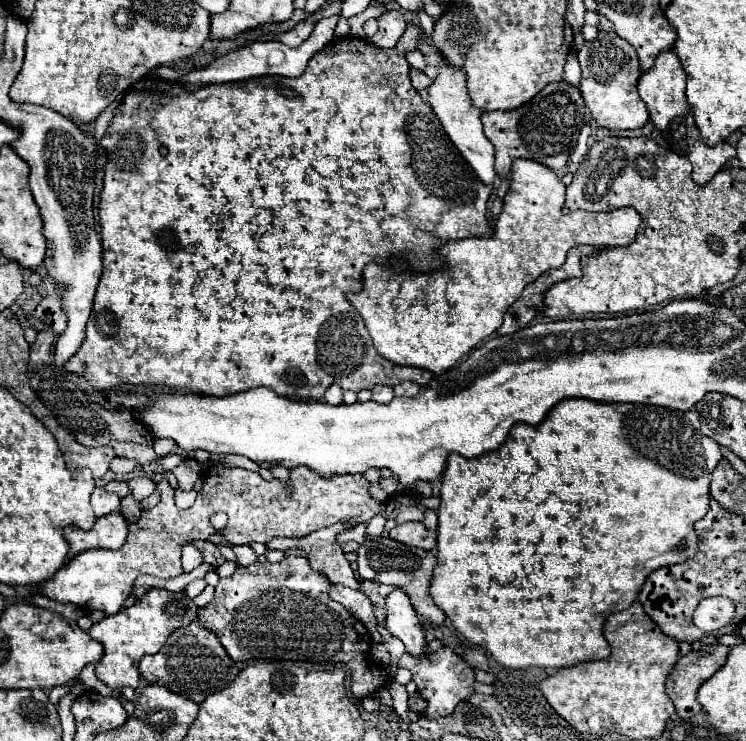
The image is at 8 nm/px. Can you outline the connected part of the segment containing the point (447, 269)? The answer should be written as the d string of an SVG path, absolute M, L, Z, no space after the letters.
M515 159L511 167L511 185L503 199L503 211L495 223L493 237L447 241L437 249L437 255L443 259L443 265L437 271L413 271L403 255L389 257L387 263L367 263L363 269L363 289L359 293L349 293L347 299L361 313L377 353L391 363L423 367L435 375L441 375L451 369L469 349L493 335L501 327L505 311L517 301L521 291L541 273L561 267L571 247L629 245L635 241L641 225L641 215L633 207L619 207L607 213L589 213L577 209L567 215L563 213L563 207L563 181L541 163Z

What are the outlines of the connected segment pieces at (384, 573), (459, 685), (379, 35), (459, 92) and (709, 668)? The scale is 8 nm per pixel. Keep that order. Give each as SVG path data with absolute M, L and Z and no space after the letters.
M389 535L381 537L365 537L365 541L359 547L359 561L357 561L357 573L363 579L375 579L379 583L391 585L391 587L403 587L415 607L415 611L429 623L433 625L443 625L445 613L433 603L429 595L429 581L431 581L431 571L437 565L437 557L431 551L417 549L417 547L405 547L399 541L393 541Z
M449 647L429 653L427 657L411 657L409 653L403 653L399 659L399 665L413 673L413 681L417 683L419 693L427 701L425 717L429 719L437 719L437 717L445 717L447 713L453 713L457 703L473 693L473 681L475 681L473 669L463 659L459 659L455 651Z
M385 11L377 21L379 21L379 31L375 33L375 37L369 39L369 43L377 47L393 47L405 31L407 25L405 15L399 11Z
M443 61L439 75L433 79L433 83L427 87L427 99L431 109L435 111L437 119L441 121L447 137L451 139L451 143L455 145L455 149L461 153L461 157L471 165L471 169L475 171L475 175L485 183L491 185L495 181L495 169L493 169L493 161L495 161L495 149L491 145L491 141L483 135L483 125L481 125L481 111L475 109L471 105L471 99L467 95L467 87L465 87L465 73L447 65Z
M705 645L701 651L691 651L677 661L667 677L667 695L675 705L677 717L689 719L703 709L695 699L697 689L723 667L727 653L729 647L725 645Z

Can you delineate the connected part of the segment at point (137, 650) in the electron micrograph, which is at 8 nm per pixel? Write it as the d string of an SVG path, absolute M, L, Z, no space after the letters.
M153 587L149 589L135 605L127 607L127 609L121 609L117 615L113 617L103 617L101 621L93 623L89 635L93 639L97 639L103 647L105 647L105 653L101 657L101 661L97 663L97 679L103 681L105 685L109 685L111 689L123 689L123 687L137 687L139 685L139 661L143 655L147 653L159 653L159 649L163 647L165 639L179 627L187 627L195 617L197 617L197 605L193 603L193 599L189 599L185 593L173 593L173 591L167 591L167 589L159 589L159 587Z

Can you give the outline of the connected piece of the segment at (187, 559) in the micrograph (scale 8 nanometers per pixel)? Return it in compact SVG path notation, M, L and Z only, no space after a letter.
M185 545L183 547L183 557L181 557L181 561L183 561L183 571L193 571L197 565L201 565L203 563L203 557L201 557L201 553L193 547L193 545Z

